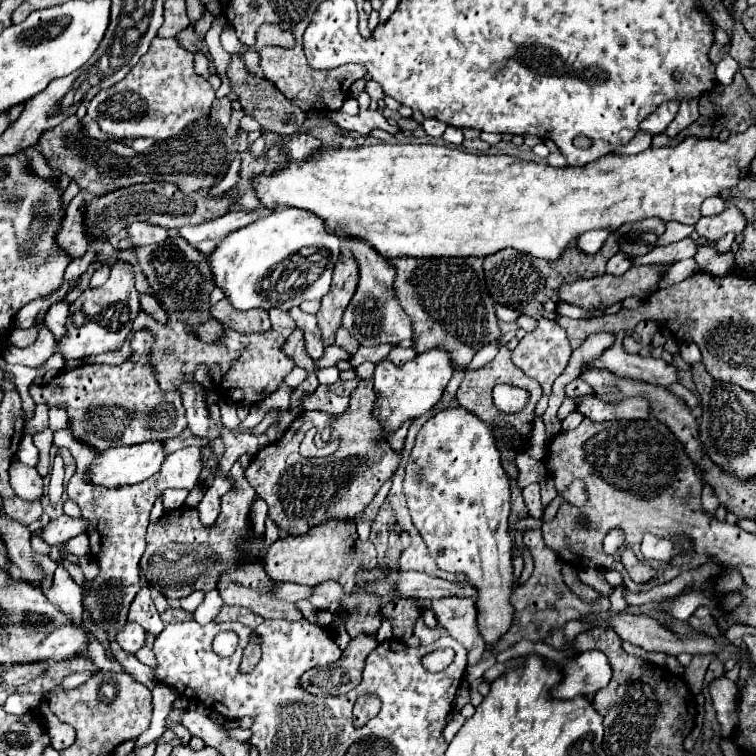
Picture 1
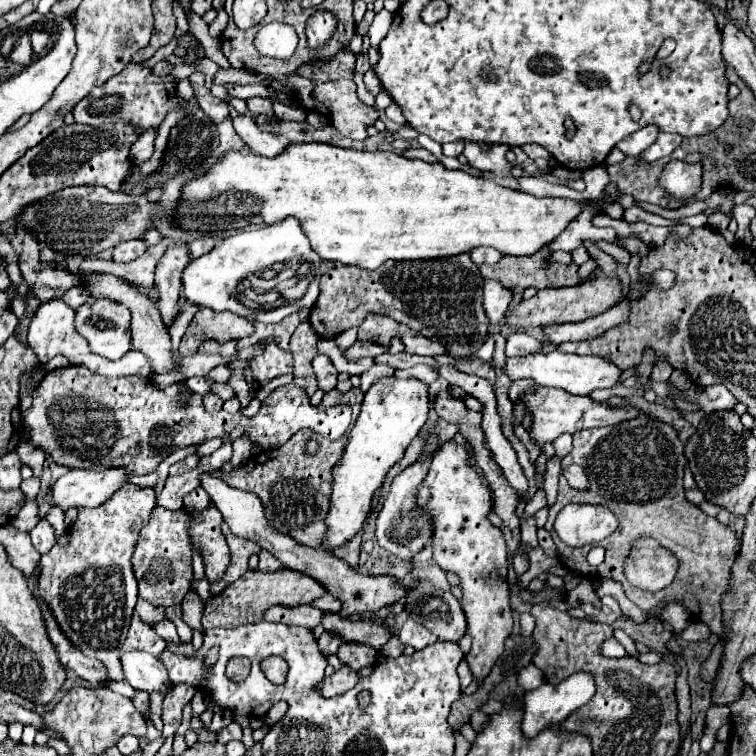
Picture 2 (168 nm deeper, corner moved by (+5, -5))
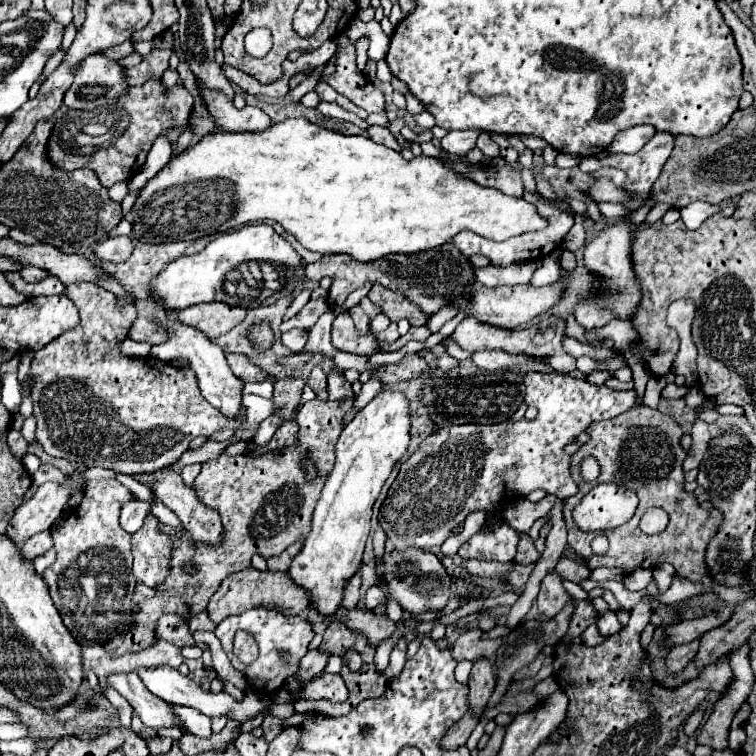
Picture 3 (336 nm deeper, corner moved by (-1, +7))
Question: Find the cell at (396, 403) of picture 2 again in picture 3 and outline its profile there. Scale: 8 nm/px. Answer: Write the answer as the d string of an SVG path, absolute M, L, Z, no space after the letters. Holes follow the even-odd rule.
M397 390L379 392L357 412L337 442L337 460L325 478L321 496L313 510L311 532L301 552L291 560L291 580L305 588L309 606L321 616L333 616L343 600L349 578L361 568L361 554L371 528L371 508L385 484L391 468L405 454L409 444L409 402Z

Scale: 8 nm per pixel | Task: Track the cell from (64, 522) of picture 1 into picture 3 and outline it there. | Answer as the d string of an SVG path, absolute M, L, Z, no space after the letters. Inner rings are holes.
M49 530L39 532L37 536L31 536L31 538L21 546L21 558L23 558L25 562L33 562L35 558L43 556L51 546L53 546L51 532L49 532Z

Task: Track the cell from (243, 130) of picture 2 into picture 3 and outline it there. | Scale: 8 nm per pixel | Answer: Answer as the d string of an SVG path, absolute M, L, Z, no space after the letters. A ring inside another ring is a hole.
M197 84L197 88L211 118L225 132L261 132L271 122L271 118L257 106L245 106L237 110L223 92L209 90L201 84Z

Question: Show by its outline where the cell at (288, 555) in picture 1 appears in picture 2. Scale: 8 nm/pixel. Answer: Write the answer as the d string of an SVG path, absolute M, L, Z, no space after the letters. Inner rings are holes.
M281 568L277 572L259 572L259 570L247 570L239 580L229 584L221 594L213 596L211 602L205 606L203 612L203 628L237 628L243 624L257 624L261 622L261 614L273 606L273 604L283 604L283 606L299 606L299 604L309 604L315 598L325 596L327 590L321 582L315 578L295 572L289 568Z

